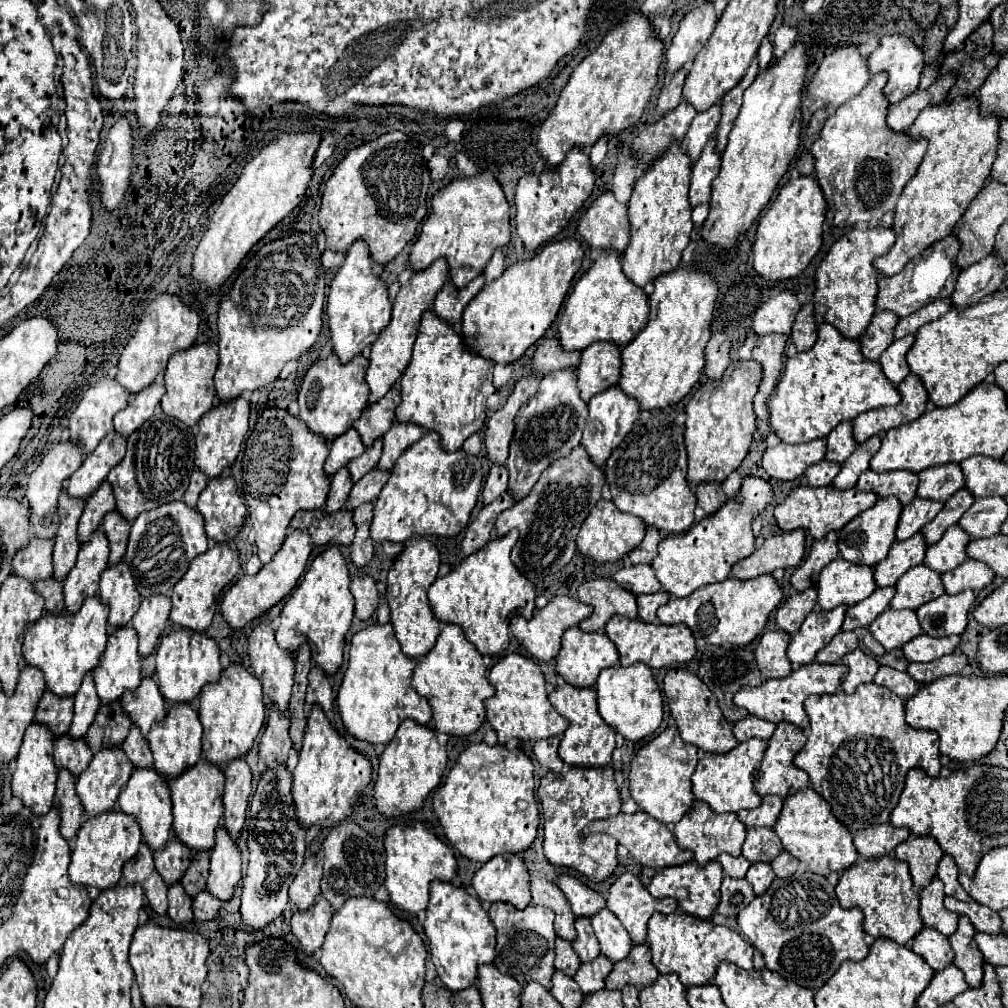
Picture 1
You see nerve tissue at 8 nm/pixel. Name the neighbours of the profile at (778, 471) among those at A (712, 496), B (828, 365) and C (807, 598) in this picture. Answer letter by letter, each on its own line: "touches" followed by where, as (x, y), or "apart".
A: apart
B: touches (802, 442)
C: apart

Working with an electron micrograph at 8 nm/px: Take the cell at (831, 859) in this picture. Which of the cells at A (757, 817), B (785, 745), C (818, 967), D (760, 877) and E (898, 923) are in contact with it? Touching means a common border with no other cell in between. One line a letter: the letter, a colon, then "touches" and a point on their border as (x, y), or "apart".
A: touches (779, 813)
B: touches (797, 792)
C: touches (813, 871)
D: apart
E: touches (850, 866)

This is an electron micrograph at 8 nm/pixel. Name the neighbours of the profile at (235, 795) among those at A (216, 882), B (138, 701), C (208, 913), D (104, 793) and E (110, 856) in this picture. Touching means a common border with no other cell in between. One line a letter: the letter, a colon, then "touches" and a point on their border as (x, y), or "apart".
A: touches (228, 834)
B: apart
C: apart
D: apart
E: apart

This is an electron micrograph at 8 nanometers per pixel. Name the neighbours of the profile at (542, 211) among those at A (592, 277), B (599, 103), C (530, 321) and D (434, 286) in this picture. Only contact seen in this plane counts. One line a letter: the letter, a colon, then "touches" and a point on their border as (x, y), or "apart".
A: apart
B: touches (565, 158)
C: touches (545, 243)
D: apart

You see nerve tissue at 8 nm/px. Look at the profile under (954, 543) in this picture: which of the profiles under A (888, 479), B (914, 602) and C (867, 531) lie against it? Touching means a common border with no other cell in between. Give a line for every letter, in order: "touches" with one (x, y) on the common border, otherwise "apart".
A: apart
B: touches (931, 569)
C: apart

